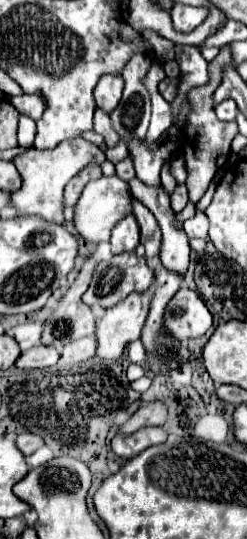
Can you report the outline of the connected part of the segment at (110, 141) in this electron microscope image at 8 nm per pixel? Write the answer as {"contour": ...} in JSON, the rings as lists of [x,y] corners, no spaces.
{"contour":[[[96,109],[96,115],[94,115],[94,131],[104,137],[106,147],[116,147],[118,141],[120,141],[120,139],[116,137],[112,125],[110,125],[110,117],[108,117],[104,111],[100,111],[100,109]]]}

